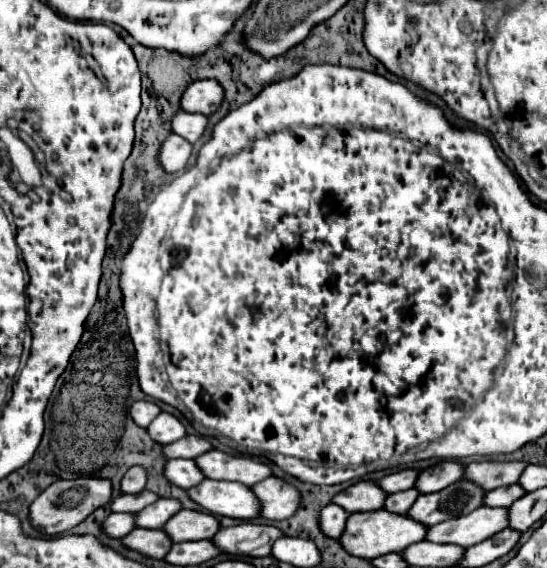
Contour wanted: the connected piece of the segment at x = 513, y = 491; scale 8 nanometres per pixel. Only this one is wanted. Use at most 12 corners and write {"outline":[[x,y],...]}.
{"outline":[[517,485],[487,493],[485,507],[509,507],[523,495]]}

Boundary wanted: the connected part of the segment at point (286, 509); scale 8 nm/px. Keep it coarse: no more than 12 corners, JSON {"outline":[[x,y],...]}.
{"outline":[[279,477],[251,487],[269,521],[289,519],[299,491]]}

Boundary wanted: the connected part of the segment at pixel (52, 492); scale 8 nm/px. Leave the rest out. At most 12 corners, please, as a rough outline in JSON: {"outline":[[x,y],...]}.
{"outline":[[57,479],[29,507],[55,537],[111,501],[107,479]]}

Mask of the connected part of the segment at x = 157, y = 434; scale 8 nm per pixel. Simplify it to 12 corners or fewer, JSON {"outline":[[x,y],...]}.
{"outline":[[159,413],[147,427],[155,443],[167,445],[185,437],[183,423]]}

